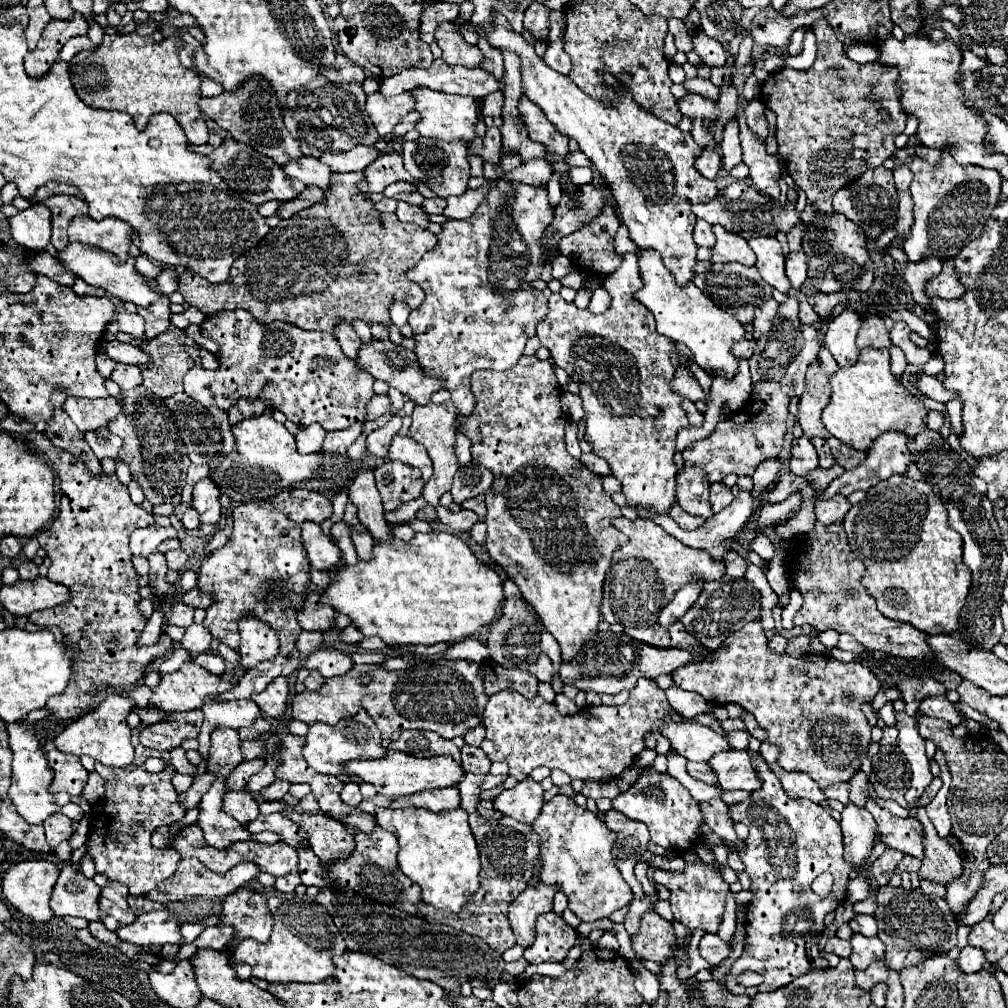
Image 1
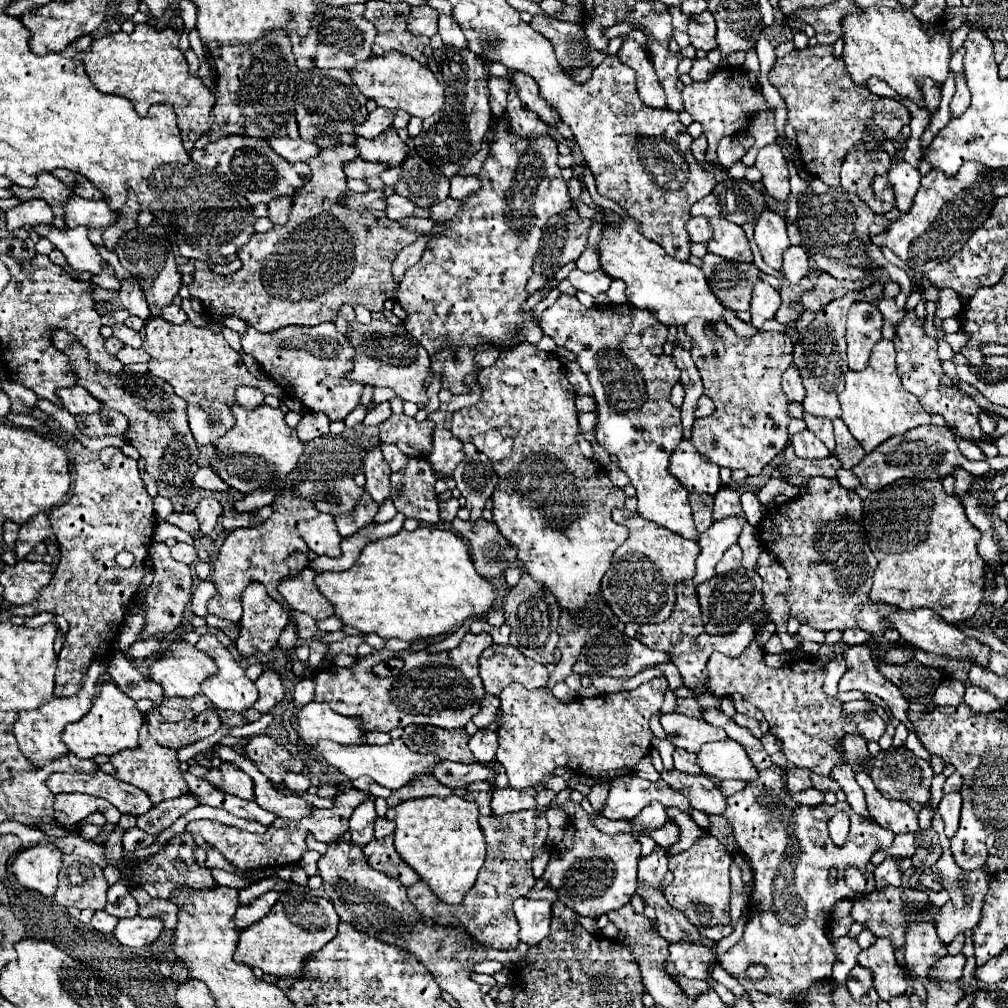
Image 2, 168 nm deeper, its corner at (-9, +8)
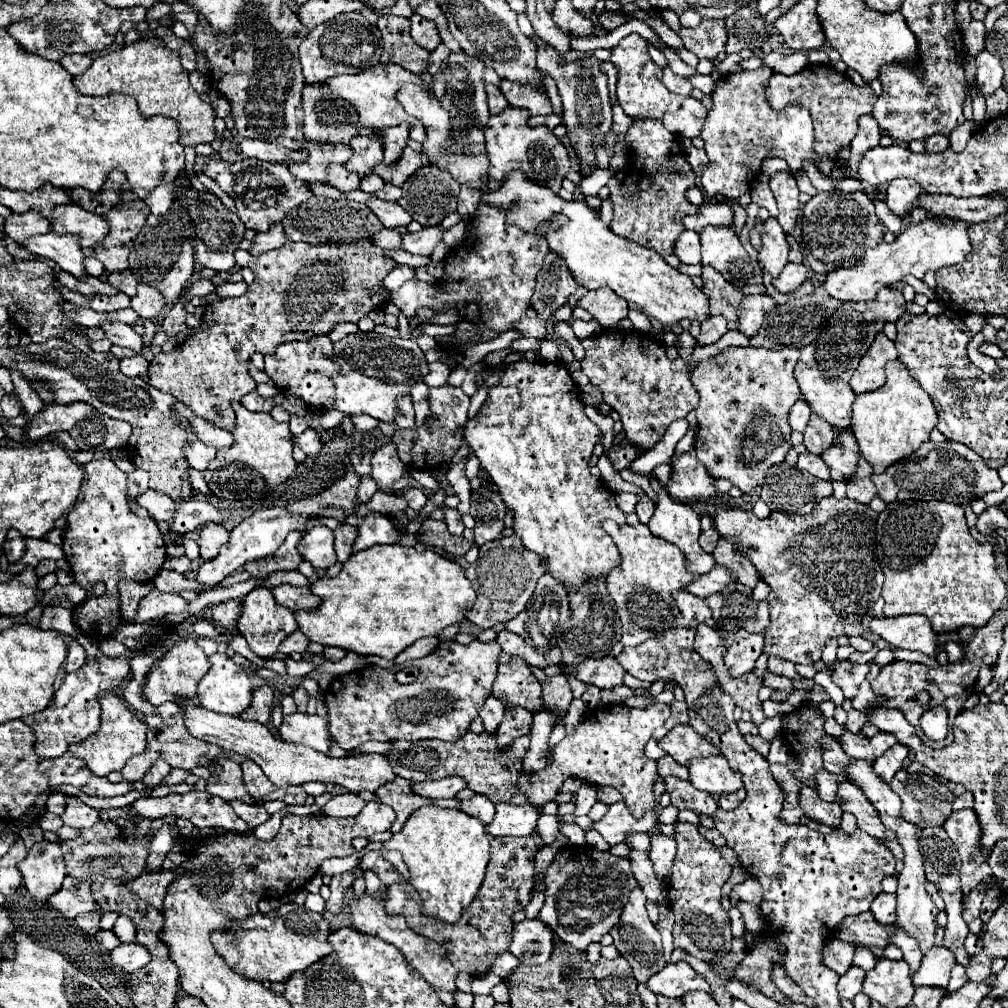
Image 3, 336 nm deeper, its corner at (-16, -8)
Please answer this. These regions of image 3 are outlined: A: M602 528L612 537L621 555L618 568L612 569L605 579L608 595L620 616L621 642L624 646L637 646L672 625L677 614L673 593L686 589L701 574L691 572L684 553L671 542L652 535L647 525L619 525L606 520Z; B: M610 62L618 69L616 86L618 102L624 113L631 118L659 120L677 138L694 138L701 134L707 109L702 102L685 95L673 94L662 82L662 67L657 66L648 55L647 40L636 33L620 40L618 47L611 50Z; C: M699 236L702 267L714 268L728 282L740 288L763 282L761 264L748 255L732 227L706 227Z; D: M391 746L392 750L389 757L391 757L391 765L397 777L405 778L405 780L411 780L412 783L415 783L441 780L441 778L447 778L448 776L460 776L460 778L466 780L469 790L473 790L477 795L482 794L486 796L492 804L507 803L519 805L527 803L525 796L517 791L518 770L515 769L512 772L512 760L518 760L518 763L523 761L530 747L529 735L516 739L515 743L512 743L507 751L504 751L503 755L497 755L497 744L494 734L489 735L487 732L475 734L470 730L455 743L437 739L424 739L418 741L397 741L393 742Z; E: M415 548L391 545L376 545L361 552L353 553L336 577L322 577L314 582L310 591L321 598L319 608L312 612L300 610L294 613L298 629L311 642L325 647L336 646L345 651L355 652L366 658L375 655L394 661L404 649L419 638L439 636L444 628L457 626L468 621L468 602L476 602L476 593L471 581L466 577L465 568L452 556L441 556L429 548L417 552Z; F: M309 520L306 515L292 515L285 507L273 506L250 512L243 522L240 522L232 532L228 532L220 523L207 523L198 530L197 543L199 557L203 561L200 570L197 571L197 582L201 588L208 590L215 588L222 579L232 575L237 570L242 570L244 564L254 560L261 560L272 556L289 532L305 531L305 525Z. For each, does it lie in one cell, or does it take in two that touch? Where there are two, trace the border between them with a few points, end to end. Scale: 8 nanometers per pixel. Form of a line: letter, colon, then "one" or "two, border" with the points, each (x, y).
A: one
B: one
C: one
D: one
E: one
F: two, border (230, 532), (228, 539), (218, 549), (216, 554), (210, 559), (203, 561)

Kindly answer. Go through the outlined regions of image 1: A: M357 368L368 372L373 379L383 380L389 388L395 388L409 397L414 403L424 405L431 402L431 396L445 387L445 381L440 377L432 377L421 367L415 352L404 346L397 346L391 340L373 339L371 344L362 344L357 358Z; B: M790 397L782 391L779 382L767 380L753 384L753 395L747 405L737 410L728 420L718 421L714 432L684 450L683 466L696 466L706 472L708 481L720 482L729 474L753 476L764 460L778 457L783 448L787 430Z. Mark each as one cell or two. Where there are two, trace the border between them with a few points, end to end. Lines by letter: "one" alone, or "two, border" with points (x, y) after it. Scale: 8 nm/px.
A: one
B: one

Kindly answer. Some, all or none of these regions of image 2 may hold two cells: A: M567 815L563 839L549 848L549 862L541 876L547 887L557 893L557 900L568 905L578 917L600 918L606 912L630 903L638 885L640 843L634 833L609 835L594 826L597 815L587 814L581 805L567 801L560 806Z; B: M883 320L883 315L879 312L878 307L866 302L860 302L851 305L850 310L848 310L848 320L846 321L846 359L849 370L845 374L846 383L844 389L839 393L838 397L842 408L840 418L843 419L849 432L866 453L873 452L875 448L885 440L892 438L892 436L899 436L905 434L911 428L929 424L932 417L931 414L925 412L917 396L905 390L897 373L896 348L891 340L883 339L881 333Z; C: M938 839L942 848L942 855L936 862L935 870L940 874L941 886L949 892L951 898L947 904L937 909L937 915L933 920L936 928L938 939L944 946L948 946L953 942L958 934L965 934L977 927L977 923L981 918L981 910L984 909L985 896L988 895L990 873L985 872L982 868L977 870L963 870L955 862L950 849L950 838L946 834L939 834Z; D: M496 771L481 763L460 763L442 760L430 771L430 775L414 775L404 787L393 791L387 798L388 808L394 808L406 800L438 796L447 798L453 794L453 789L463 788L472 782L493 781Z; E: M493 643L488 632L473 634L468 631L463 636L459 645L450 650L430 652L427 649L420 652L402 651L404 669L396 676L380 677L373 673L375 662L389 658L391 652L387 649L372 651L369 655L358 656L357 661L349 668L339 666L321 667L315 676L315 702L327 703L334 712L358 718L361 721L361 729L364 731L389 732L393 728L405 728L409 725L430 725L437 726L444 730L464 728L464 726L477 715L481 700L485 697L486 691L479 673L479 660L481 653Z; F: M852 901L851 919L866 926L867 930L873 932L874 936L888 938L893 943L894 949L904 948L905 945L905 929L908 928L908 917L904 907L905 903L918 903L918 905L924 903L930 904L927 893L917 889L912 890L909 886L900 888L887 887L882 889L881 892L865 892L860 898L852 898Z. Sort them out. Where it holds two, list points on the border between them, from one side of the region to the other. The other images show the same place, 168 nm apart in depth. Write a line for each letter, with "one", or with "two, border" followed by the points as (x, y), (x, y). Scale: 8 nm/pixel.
A: one
B: two, border (882, 339), (872, 348), (868, 362), (863, 369), (849, 370)
C: one
D: two, border (430, 775), (441, 782), (452, 789)
E: one
F: one

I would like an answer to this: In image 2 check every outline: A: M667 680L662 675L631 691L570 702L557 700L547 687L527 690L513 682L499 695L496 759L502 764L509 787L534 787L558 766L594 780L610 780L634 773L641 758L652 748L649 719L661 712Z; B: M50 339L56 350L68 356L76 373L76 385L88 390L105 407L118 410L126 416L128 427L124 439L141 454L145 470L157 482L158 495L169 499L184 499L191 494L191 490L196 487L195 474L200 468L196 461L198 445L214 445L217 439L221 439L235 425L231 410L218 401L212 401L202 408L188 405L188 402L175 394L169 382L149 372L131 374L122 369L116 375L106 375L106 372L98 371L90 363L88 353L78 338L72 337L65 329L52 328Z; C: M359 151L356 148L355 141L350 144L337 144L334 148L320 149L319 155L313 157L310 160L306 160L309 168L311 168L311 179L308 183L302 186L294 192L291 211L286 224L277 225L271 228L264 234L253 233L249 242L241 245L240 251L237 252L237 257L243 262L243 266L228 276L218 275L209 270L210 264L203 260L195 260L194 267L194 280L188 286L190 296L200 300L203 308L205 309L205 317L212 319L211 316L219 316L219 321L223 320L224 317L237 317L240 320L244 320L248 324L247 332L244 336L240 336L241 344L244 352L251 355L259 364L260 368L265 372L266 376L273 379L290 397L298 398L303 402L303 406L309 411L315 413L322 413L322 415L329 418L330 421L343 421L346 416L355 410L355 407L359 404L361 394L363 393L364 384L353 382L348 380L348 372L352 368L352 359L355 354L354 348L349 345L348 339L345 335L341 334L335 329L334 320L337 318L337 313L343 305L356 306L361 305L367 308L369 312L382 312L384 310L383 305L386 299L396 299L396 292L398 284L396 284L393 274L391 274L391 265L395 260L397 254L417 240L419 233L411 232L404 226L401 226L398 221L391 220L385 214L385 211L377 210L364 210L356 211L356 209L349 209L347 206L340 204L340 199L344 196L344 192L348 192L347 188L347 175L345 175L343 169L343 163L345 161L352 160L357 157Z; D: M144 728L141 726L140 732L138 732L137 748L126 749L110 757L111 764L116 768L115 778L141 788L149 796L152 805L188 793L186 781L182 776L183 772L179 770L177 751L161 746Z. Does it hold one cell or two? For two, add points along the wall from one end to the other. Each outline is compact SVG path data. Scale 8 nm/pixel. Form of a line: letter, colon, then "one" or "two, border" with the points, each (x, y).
A: one
B: two, border (188, 405), (188, 428), (198, 444)
C: two, border (333, 322), (325, 321), (317, 325), (291, 324), (268, 332), (248, 326)
D: one

